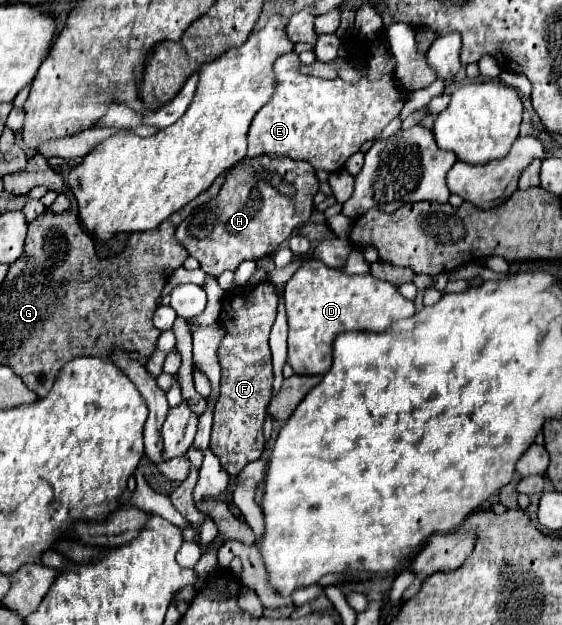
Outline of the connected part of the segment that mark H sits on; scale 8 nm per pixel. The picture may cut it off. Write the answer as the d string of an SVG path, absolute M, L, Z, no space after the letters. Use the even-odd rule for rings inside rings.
M280 156L244 158L228 172L220 194L196 208L176 228L176 238L188 254L200 262L200 268L206 274L218 276L224 270L234 272L244 260L258 260L276 252L298 226L304 226L310 220L318 184L320 182L308 162Z

